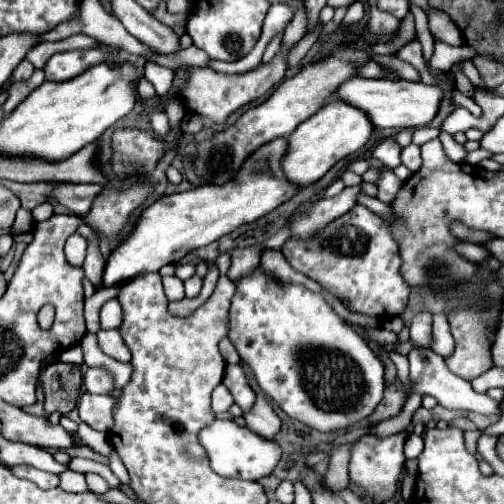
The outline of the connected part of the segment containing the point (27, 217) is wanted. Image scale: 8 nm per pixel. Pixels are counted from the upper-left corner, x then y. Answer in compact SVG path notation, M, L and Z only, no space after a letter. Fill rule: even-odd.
M17 210L17 218L15 218L15 224L13 224L13 228L17 228L17 230L31 230L33 228L33 216L31 216L31 212L29 210Z

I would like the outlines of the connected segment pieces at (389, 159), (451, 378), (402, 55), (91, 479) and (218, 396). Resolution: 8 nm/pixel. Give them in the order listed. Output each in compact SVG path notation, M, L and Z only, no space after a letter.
M391 138L383 140L373 150L373 156L379 158L387 168L395 168L395 166L401 164L401 156L399 154L401 154L401 146L395 140L391 140Z
M413 348L409 354L409 376L411 376L411 382L413 382L413 392L419 392L419 394L429 394L429 396L435 396L437 402L445 408L451 408L451 410L469 410L469 412L481 412L481 414L495 414L499 412L499 402L491 400L487 394L479 394L471 388L471 384L459 376L455 376L445 360L435 354L433 350L429 348Z
M415 38L415 40L411 40L409 44L405 44L397 54L395 54L399 60L403 60L403 62L407 62L407 64L411 64L411 66L415 66L417 70L421 74L421 78L424 79L425 84L436 85L438 80L430 73L427 64L425 64L425 60L423 60L423 54L421 54L421 42Z
M87 474L85 478L87 478L89 488L91 488L93 492L97 492L97 494L107 494L107 492L111 490L111 486L107 484L107 480L101 478L101 476L97 476L97 474Z
M219 384L213 390L213 412L215 414L221 414L221 412L227 412L231 406L233 406L231 392L225 388L225 384Z

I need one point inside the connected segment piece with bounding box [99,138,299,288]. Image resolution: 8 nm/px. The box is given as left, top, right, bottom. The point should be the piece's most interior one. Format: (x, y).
(171, 227)

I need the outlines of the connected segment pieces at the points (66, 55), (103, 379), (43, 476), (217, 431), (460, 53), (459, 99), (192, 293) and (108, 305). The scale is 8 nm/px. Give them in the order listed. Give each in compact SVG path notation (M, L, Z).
M91 48L91 50L69 50L69 52L59 52L49 58L45 64L45 78L63 82L71 80L77 74L83 74L87 68L101 64L105 60L105 50L117 52L119 48Z
M87 368L83 376L85 390L91 394L109 394L113 390L113 378L103 368Z
M27 464L13 466L11 472L13 472L17 478L25 478L25 480L35 482L39 488L55 488L55 486L59 486L59 476L57 476L57 474L53 474L53 472L45 472L45 470L27 466Z
M215 420L199 432L199 442L209 454L211 468L225 478L241 478L241 480L261 480L271 476L275 466L281 460L281 446L277 440L267 440L247 426L239 426L235 420Z
M435 42L435 52L433 52L433 58L429 62L429 66L433 70L451 70L453 64L461 62L461 60L471 60L475 54L471 54L471 50L467 48L453 48L453 46L447 46L443 42Z
M457 89L454 90L452 100L456 105L467 108L474 116L481 117L482 109L481 107L475 103L473 98L469 98L467 96L461 95Z
M193 274L189 280L185 280L185 294L187 294L187 298L199 296L201 286L203 286L203 280L197 274Z
M113 298L113 300L107 300L103 306L101 306L101 328L103 330L111 330L111 328L117 328L119 322L121 322L121 306L119 302Z

